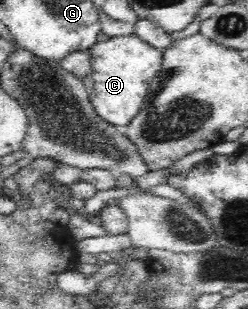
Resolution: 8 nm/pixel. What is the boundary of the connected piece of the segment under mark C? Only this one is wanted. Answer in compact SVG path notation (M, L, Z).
M133 33L95 44L90 56L94 86L88 97L95 112L112 126L129 127L147 101L150 82L162 69L163 53Z

